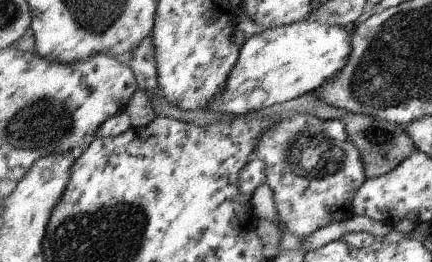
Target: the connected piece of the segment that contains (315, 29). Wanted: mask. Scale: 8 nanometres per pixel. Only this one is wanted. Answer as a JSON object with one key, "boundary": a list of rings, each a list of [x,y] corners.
{"boundary":[[[316,20],[297,22],[296,24],[269,28],[258,34],[253,34],[240,47],[237,63],[230,69],[230,74],[221,88],[221,93],[209,103],[208,109],[227,115],[251,117],[264,107],[271,107],[275,103],[283,103],[295,99],[305,93],[316,90],[321,83],[330,80],[344,68],[352,52],[352,36],[347,35],[343,27],[329,26]]]}

